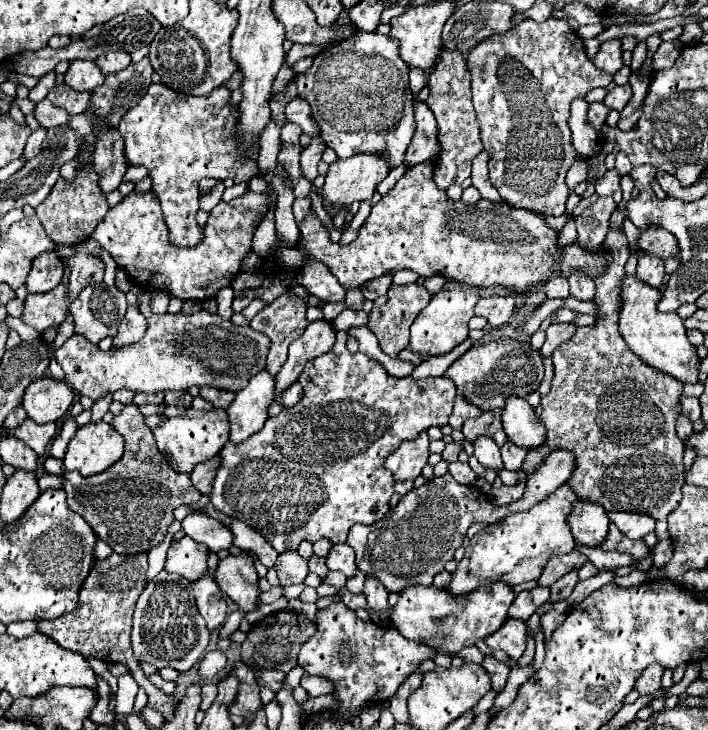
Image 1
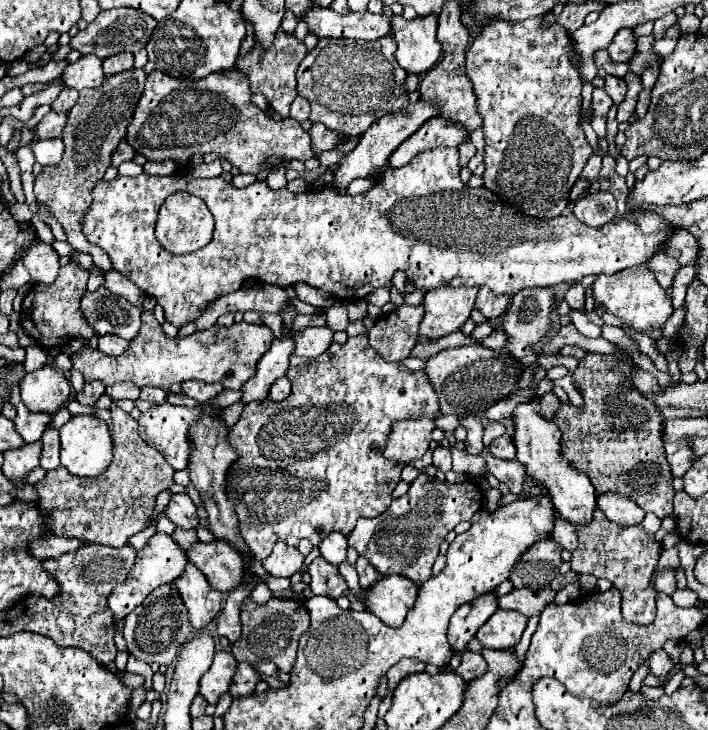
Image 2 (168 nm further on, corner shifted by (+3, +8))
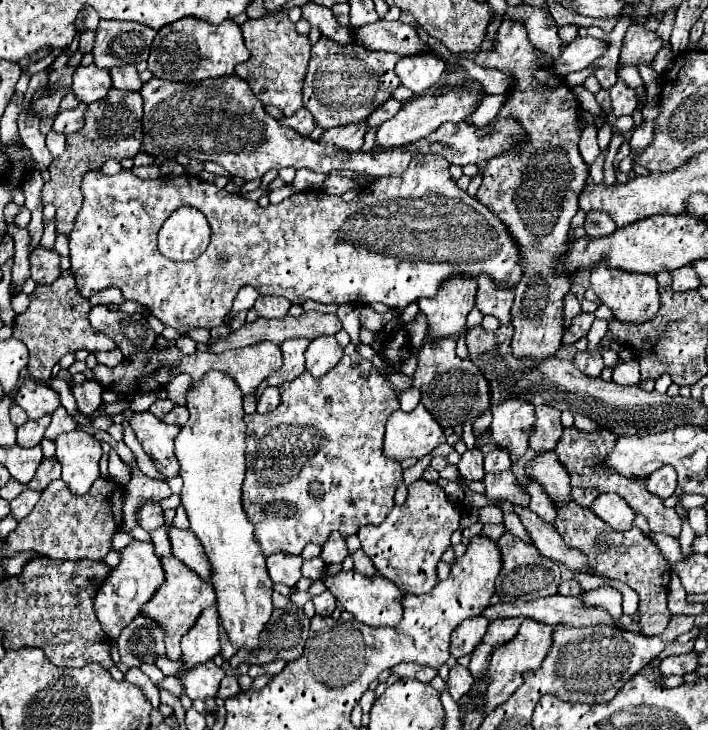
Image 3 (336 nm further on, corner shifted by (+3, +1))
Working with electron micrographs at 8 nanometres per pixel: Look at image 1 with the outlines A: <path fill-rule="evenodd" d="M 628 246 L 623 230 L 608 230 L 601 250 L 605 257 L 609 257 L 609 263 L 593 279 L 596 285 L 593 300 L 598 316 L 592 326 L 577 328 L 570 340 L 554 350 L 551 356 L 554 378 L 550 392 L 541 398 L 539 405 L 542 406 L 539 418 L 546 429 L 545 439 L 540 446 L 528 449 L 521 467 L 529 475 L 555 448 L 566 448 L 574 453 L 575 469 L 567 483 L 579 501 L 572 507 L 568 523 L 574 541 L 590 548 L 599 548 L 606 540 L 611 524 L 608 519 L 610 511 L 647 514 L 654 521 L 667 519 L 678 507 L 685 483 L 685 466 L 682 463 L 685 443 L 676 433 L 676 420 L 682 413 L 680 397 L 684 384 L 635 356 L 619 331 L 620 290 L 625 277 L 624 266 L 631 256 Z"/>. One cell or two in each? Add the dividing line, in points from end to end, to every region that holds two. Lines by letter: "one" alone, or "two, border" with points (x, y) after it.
A: two, border (579, 499), (597, 503), (607, 513)

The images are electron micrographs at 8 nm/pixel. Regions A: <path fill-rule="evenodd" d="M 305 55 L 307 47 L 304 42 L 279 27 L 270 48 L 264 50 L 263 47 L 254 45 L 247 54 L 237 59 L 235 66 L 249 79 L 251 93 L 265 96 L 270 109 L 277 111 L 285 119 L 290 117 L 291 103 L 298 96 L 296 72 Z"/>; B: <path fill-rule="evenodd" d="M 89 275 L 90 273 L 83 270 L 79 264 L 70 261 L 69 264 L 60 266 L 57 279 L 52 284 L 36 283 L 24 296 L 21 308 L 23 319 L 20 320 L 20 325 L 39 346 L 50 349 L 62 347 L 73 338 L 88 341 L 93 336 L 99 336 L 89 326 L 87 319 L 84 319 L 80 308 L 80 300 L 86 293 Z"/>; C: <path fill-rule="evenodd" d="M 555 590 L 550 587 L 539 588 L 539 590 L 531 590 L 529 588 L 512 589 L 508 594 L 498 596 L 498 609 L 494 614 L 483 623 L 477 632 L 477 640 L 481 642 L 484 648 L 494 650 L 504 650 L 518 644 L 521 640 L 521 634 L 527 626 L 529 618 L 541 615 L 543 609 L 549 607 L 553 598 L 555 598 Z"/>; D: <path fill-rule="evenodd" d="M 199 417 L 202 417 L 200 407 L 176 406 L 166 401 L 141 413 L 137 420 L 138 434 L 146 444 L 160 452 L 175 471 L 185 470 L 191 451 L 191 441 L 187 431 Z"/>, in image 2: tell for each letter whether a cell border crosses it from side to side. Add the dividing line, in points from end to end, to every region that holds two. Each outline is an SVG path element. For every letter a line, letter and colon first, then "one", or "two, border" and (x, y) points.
A: one
B: one
C: two, border (498, 609), (513, 609), (523, 613), (528, 618)
D: one

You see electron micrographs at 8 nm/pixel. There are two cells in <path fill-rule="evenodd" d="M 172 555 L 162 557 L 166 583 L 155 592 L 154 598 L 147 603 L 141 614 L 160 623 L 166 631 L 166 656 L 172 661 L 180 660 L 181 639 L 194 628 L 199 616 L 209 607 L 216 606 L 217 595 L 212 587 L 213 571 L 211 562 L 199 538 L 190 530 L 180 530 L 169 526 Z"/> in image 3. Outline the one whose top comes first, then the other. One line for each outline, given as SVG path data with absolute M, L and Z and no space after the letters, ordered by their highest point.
M169 526L169 537L172 547L172 555L179 559L180 563L187 565L189 569L195 571L200 579L212 584L213 571L211 562L200 543L199 538L190 530L180 530Z
M173 555L162 557L163 570L166 572L166 583L155 592L154 598L147 603L141 614L160 623L166 631L166 656L172 661L180 660L181 639L194 628L199 616L209 607L216 606L217 595L212 584L206 583L195 571L179 562Z

